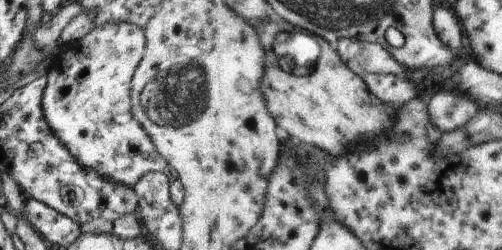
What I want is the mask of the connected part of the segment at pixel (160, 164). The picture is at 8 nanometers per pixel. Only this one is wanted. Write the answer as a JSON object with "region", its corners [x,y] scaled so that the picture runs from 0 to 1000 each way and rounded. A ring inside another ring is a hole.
{"region":[[[215,88],[203,108],[187,104],[167,152],[161,152],[153,168],[143,168],[133,180],[122,184],[124,212],[120,216],[116,244],[96,260],[94,284],[94,340],[86,368],[84,388],[84,440],[88,448],[88,472],[92,472],[92,496],[100,504],[104,536],[116,548],[116,560],[135,592],[135,608],[151,632],[151,648],[167,672],[183,672],[211,720],[219,728],[239,728],[239,736],[251,736],[251,744],[267,744],[279,712],[291,692],[301,688],[337,688],[335,652],[315,608],[311,608],[311,584],[303,568],[303,556],[291,536],[291,524],[279,488],[275,488],[261,452],[259,416],[259,368],[261,368],[261,320],[267,304],[267,284],[287,216],[289,188],[289,128],[287,116],[275,112],[271,96],[259,96],[259,88]]]}

